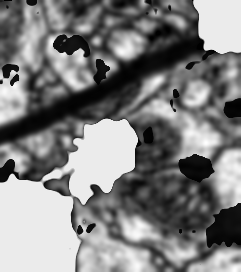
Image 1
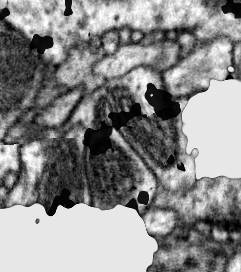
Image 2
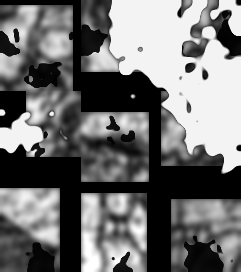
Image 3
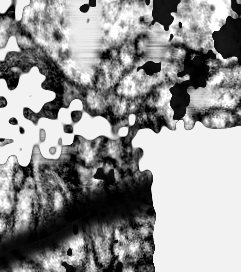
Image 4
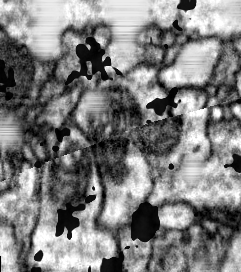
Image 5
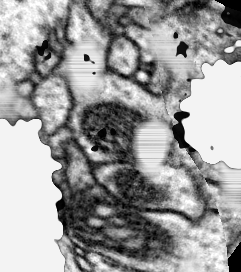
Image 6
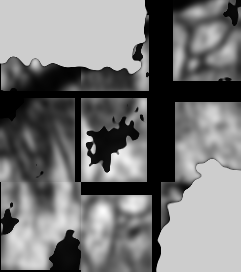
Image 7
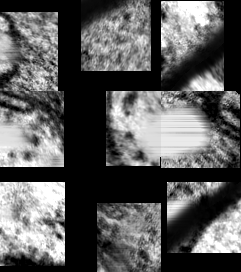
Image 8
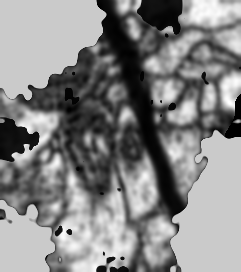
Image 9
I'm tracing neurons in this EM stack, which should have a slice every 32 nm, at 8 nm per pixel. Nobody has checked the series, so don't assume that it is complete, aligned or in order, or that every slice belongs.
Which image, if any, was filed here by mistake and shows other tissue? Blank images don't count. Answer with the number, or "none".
8

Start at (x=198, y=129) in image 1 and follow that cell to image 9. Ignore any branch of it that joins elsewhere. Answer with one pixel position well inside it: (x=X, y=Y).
(x=138, y=171)

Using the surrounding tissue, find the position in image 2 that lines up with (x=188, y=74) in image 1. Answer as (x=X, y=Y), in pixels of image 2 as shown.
(x=177, y=211)

